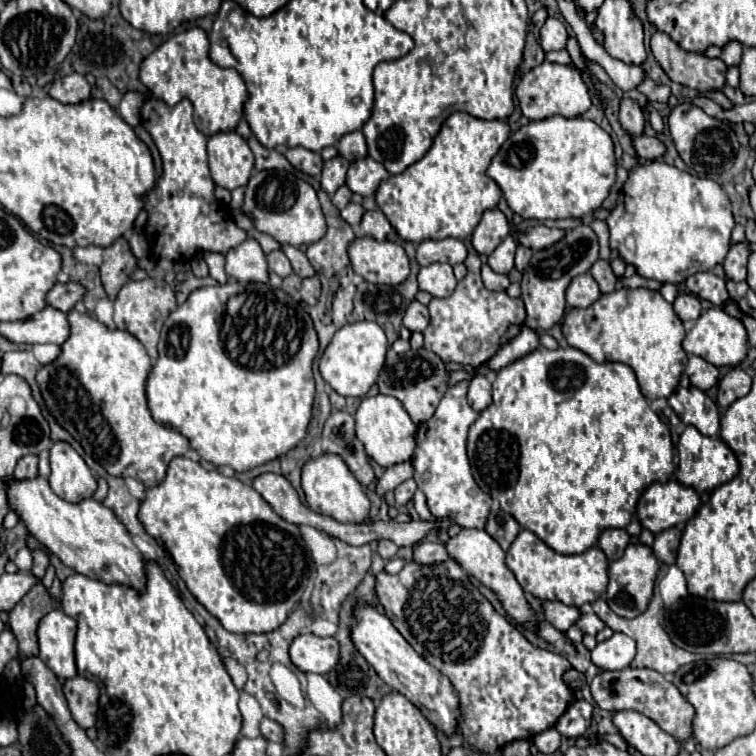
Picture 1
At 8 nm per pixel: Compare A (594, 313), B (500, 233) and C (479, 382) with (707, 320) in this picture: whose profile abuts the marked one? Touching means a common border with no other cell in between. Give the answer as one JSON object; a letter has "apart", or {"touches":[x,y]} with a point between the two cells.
{"A":{"touches":[681,343]},"B":"apart","C":"apart"}

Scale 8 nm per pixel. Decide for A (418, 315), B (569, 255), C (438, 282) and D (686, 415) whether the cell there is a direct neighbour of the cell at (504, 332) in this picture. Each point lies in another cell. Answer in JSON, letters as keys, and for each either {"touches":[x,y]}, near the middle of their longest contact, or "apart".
{"A":{"touches":[429,318]},"B":{"touches":[524,309]},"C":{"touches":[448,295]},"D":"apart"}

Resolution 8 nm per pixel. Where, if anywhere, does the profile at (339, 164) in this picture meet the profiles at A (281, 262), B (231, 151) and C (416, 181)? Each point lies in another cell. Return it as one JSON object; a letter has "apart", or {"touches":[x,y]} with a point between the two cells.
{"A":"apart","B":"apart","C":"apart"}

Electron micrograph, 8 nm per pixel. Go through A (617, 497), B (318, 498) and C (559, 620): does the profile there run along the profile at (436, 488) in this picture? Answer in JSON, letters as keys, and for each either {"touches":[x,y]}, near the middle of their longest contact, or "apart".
{"A":{"touches":[476,481]},"B":"apart","C":"apart"}

